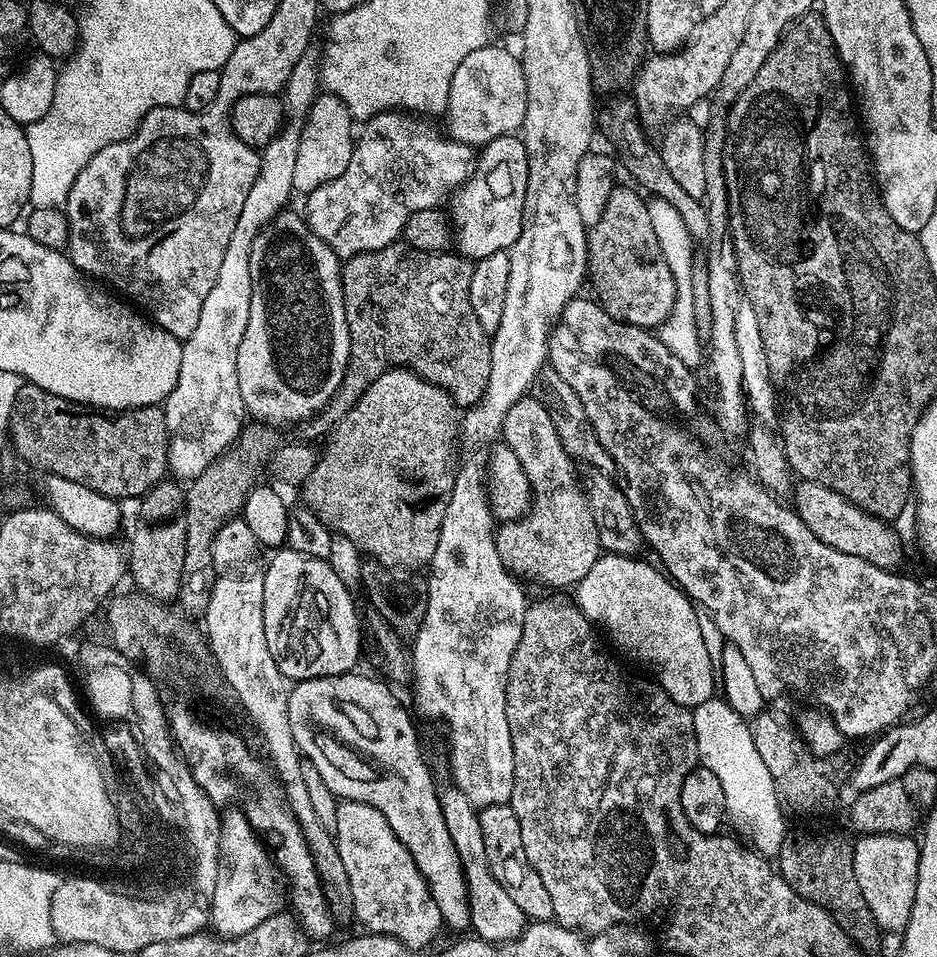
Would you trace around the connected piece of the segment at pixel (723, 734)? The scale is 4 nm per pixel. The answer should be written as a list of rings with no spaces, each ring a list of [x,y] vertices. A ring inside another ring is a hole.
[[[713,698],[692,709],[694,738],[698,742],[698,760],[722,782],[724,811],[727,819],[745,820],[752,831],[751,847],[765,858],[777,855],[786,835],[786,816],[776,804],[773,779],[758,755],[751,738],[749,721],[728,704],[727,699]]]

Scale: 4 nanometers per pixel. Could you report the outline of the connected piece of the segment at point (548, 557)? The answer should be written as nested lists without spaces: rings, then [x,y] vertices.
[[[523,396],[518,402],[514,402],[514,406],[510,406],[510,410],[506,410],[502,429],[505,437],[512,436],[510,447],[518,454],[522,470],[526,470],[526,478],[532,487],[532,506],[521,520],[510,520],[496,528],[496,549],[513,576],[536,576],[540,584],[571,589],[582,578],[586,578],[586,574],[590,574],[590,566],[600,560],[602,549],[598,526],[594,522],[592,508],[588,505],[588,493],[582,487],[581,477],[576,477],[577,465],[566,454],[562,438],[558,438],[557,421],[548,413],[547,406],[542,401],[535,400],[534,396]]]

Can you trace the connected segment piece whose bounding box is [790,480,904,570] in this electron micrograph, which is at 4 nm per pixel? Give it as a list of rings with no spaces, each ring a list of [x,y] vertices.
[[[800,480],[795,485],[790,504],[802,522],[826,546],[834,546],[834,550],[842,550],[842,554],[854,554],[854,558],[862,558],[879,568],[899,569],[900,559],[904,556],[904,548],[900,545],[900,536],[892,529],[887,520],[880,520],[874,514],[854,506],[842,494],[822,486],[818,482]]]

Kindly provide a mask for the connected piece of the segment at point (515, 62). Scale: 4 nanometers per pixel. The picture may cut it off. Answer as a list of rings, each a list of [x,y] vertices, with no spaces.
[[[489,42],[485,48],[474,50],[462,58],[462,66],[454,70],[446,119],[446,132],[452,139],[471,146],[489,144],[499,136],[519,133],[526,118],[526,74],[519,55]]]

